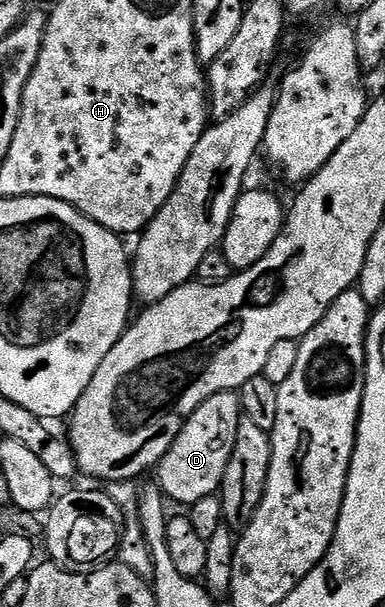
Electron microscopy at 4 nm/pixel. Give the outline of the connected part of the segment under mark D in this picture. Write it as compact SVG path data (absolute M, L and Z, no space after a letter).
M233 392L211 396L195 408L193 415L185 421L185 427L177 433L177 439L155 467L155 475L161 481L160 493L166 499L178 498L182 507L188 508L194 502L220 491L242 416L240 397Z

